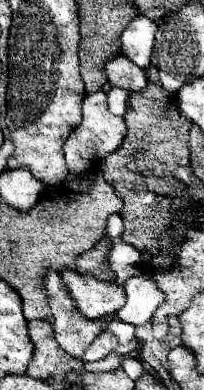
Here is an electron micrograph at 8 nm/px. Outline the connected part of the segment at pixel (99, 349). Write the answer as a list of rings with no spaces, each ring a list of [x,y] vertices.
[[[103,332],[101,336],[97,336],[93,340],[93,344],[85,350],[83,354],[83,362],[95,362],[95,360],[101,360],[107,356],[107,352],[113,352],[117,346],[117,340],[111,332]]]

